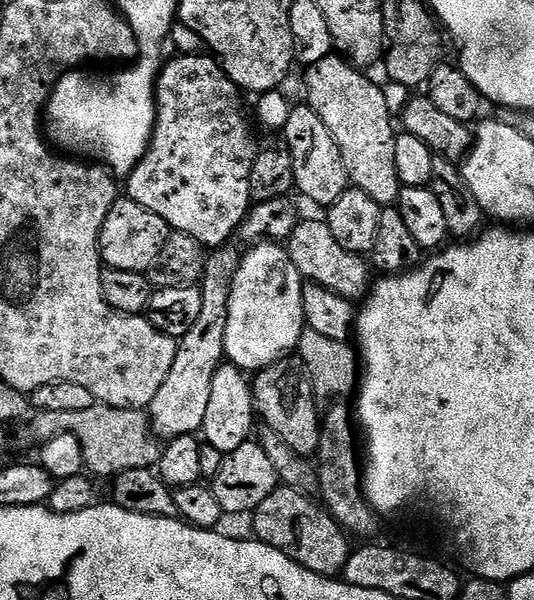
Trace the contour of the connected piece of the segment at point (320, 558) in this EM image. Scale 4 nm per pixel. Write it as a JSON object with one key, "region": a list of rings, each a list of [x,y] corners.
{"region":[[[277,486],[274,494],[262,502],[255,512],[251,513],[252,528],[255,539],[261,544],[274,546],[274,550],[282,550],[286,558],[298,562],[306,570],[325,578],[336,578],[343,573],[350,545],[340,523],[332,517],[332,513],[316,505],[311,496],[304,495],[288,487]]]}

